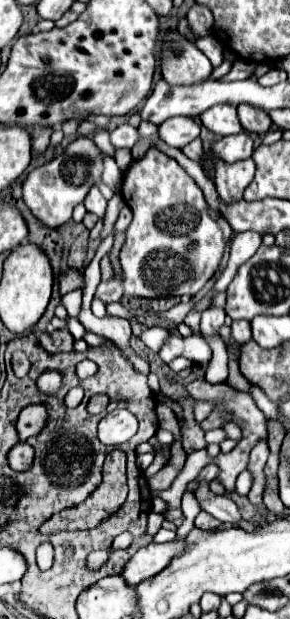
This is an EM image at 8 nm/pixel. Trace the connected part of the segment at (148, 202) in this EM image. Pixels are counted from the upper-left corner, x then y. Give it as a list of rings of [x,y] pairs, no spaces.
[[[150,148],[150,150],[144,154],[144,158],[136,160],[136,162],[126,170],[120,190],[122,190],[122,196],[124,196],[124,202],[130,206],[130,210],[132,210],[132,214],[134,214],[134,218],[132,218],[128,230],[126,230],[126,242],[124,242],[122,250],[120,250],[120,264],[122,264],[122,270],[124,270],[124,280],[118,280],[120,294],[122,294],[122,296],[130,296],[130,298],[132,298],[132,296],[140,296],[140,298],[160,298],[160,296],[162,296],[162,298],[166,298],[166,296],[184,296],[184,294],[194,296],[194,294],[198,294],[198,292],[204,288],[204,284],[214,276],[214,272],[216,272],[216,268],[218,268],[218,264],[220,264],[224,246],[226,246],[227,240],[233,233],[226,219],[220,214],[216,215],[208,208],[208,204],[206,204],[206,200],[204,200],[204,194],[202,194],[202,190],[198,188],[198,184],[184,172],[184,168],[182,168],[174,158],[162,154],[162,152],[154,150],[154,148]]]

